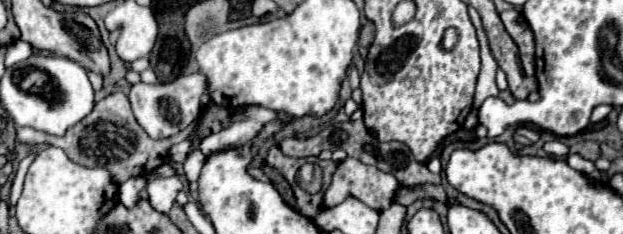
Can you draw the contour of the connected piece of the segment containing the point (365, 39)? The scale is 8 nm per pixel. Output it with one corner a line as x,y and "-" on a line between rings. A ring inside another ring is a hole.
367,23
361,27
359,31
359,55
365,59
367,51
369,51
369,45
373,43
373,37
375,37
375,29
373,29
373,23

